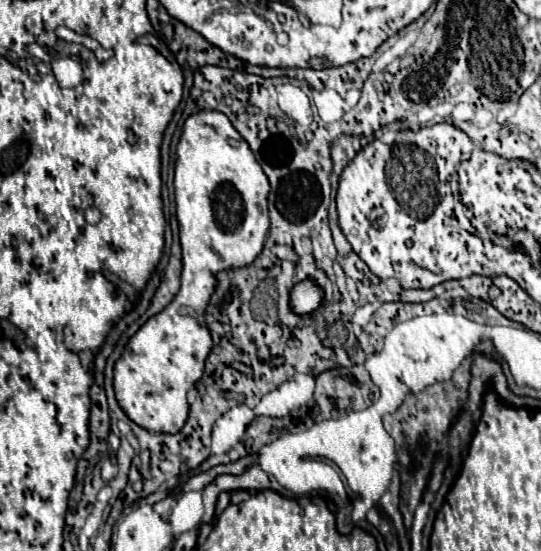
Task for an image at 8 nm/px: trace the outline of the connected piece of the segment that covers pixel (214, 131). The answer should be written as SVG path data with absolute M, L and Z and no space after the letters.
M201 109L187 117L177 145L175 163L175 203L181 239L181 289L175 299L157 315L147 319L145 325L129 339L121 357L115 363L115 395L121 409L139 427L155 433L177 433L187 419L187 391L201 379L205 359L211 351L211 335L205 325L205 307L215 289L215 273L229 267L245 267L261 253L267 231L269 181L257 163L247 141L237 133L229 117L221 111Z

